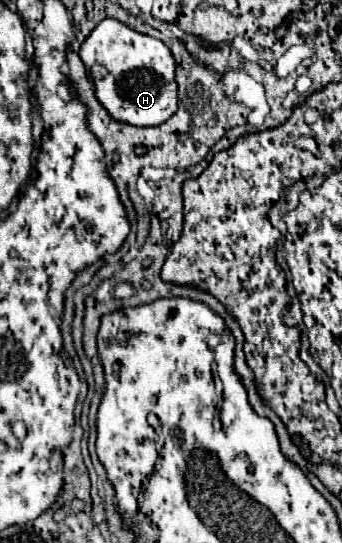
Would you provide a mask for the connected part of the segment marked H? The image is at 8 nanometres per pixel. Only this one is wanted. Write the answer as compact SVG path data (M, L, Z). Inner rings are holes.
M104 19L82 43L80 59L86 67L100 63L108 69L108 73L102 79L94 81L94 85L98 101L108 109L114 119L138 127L154 127L176 113L176 61L170 49L160 39L138 33L118 19Z

